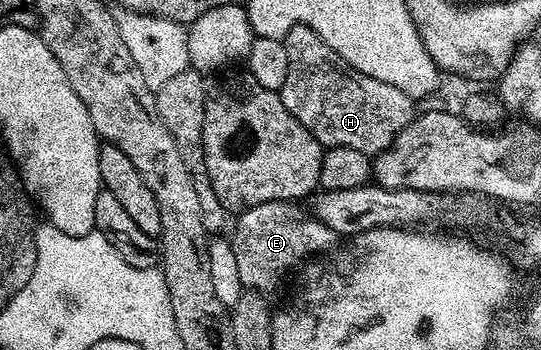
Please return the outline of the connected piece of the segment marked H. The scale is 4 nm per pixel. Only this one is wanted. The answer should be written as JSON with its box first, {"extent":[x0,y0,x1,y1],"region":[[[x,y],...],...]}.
{"extent":[278,23,417,157],"region":[[[305,23],[294,25],[282,42],[286,49],[288,72],[278,92],[280,100],[294,118],[306,125],[321,147],[358,149],[358,153],[375,157],[416,118],[417,104],[402,93],[402,89],[386,85],[386,81],[366,77],[366,73],[349,67],[344,58],[334,53],[334,49],[330,49],[330,45],[326,45],[326,41],[322,41],[322,37],[318,37],[318,33]]]}

